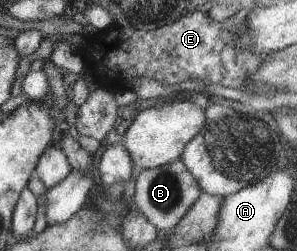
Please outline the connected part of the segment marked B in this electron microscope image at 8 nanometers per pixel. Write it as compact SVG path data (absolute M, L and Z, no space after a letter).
M179 157L170 163L141 171L135 177L134 187L132 205L157 231L164 232L168 231L182 217L182 214L190 209L202 192Z

